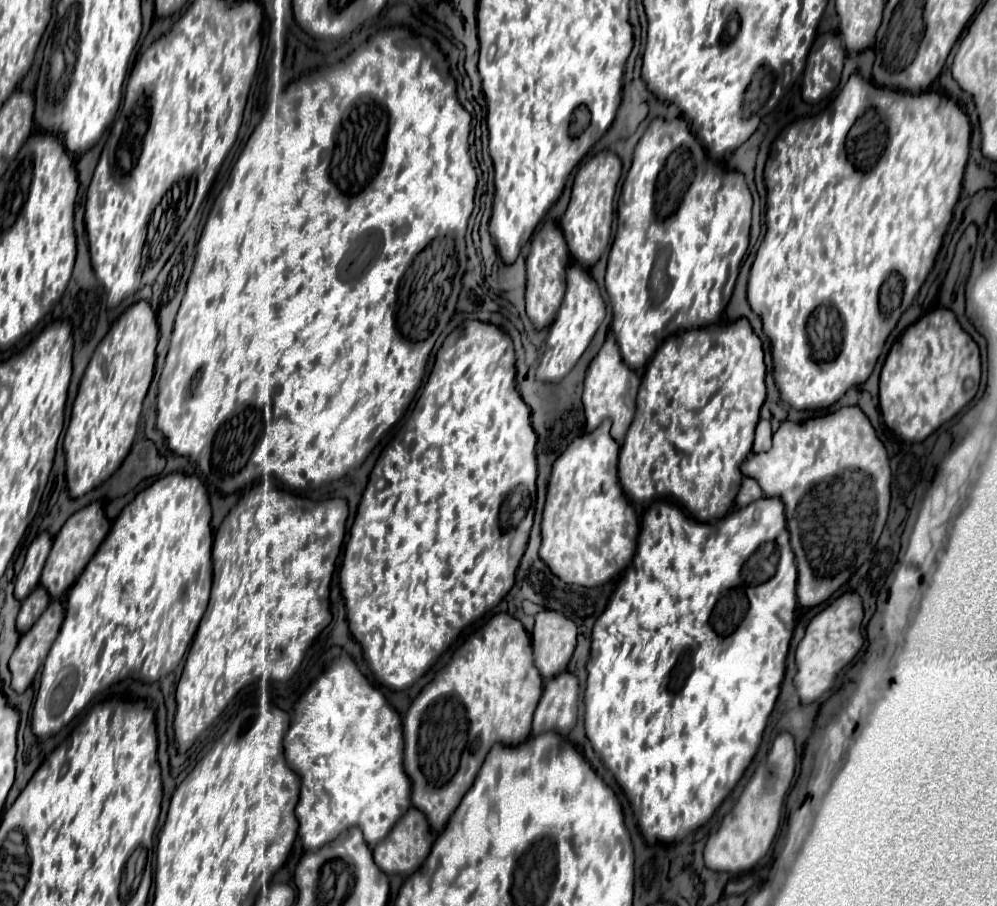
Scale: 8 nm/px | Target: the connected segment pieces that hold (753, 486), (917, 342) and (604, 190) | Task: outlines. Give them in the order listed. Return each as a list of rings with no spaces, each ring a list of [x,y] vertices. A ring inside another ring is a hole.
[[[743,479],[743,485],[741,485],[741,489],[739,489],[739,495],[737,495],[737,499],[735,499],[733,509],[747,507],[747,505],[759,501],[761,497],[763,497],[763,493],[761,493],[759,485],[757,485],[753,479]]]
[[[935,309],[911,325],[887,355],[879,383],[883,421],[903,441],[921,443],[975,397],[979,379],[977,343],[961,329],[951,311]],[[967,379],[973,381],[973,389],[965,389]]]
[[[611,153],[595,155],[579,169],[575,177],[575,183],[571,189],[571,201],[561,221],[561,229],[567,241],[571,259],[587,271],[601,259],[601,255],[609,245],[611,223],[613,223],[613,197],[615,197],[619,177],[621,177],[621,161]]]

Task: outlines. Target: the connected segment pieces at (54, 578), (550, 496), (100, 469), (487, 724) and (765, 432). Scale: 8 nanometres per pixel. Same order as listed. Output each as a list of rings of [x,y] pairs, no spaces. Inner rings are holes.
[[[91,503],[85,509],[77,511],[75,515],[71,515],[67,519],[67,523],[61,527],[59,535],[53,541],[51,553],[47,557],[43,575],[41,575],[41,585],[47,589],[47,593],[51,595],[51,599],[63,599],[63,595],[67,595],[67,591],[71,589],[71,585],[79,579],[79,575],[83,573],[87,561],[91,561],[91,557],[97,553],[101,541],[107,537],[111,529],[111,523],[107,521],[105,513],[103,513],[103,505],[101,503]]]
[[[605,419],[597,431],[577,437],[555,461],[547,487],[547,501],[545,501],[543,523],[541,523],[539,557],[545,561],[551,573],[557,575],[561,581],[587,589],[601,587],[611,579],[623,575],[627,565],[631,565],[631,557],[635,555],[637,535],[639,535],[639,521],[635,509],[623,495],[617,479],[619,445],[609,435],[609,429],[611,429],[611,421]]]
[[[139,301],[117,319],[117,323],[109,329],[105,339],[95,349],[91,363],[81,379],[79,395],[73,403],[71,423],[65,433],[65,441],[63,441],[65,461],[67,461],[67,489],[73,499],[83,497],[85,493],[89,493],[95,487],[99,487],[101,483],[105,483],[121,467],[123,459],[127,457],[127,453],[135,441],[135,435],[137,435],[143,399],[147,395],[147,389],[149,389],[153,373],[155,373],[157,341],[159,341],[157,315],[147,301]]]
[[[499,613],[453,653],[449,665],[445,665],[411,703],[403,721],[403,763],[407,775],[411,777],[411,803],[425,813],[431,829],[437,835],[445,829],[451,813],[459,807],[463,793],[467,793],[467,789],[473,785],[479,773],[479,765],[483,765],[491,747],[497,743],[517,747],[527,741],[527,737],[531,735],[531,719],[541,693],[543,677],[533,663],[529,633],[515,617]]]
[[[761,419],[755,431],[755,443],[753,443],[753,453],[765,453],[767,449],[771,449],[771,423],[767,419]]]

